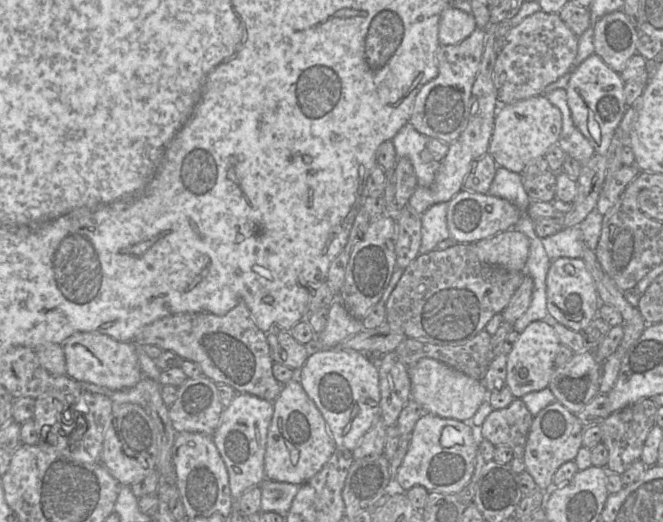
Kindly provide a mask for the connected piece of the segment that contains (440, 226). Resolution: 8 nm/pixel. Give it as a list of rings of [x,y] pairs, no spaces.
[[[440,202],[429,207],[421,215],[421,245],[419,254],[434,250],[438,243],[450,237],[447,226],[448,203]]]

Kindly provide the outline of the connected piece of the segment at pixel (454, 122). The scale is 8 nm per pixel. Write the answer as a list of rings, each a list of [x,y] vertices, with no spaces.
[[[476,27],[460,43],[439,46],[436,53],[438,75],[419,90],[410,116],[410,123],[418,132],[451,144],[465,130],[470,115],[472,86],[484,52],[485,36],[485,30]]]

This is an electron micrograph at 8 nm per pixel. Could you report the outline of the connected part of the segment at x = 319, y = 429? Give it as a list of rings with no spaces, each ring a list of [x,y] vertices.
[[[297,374],[283,386],[273,407],[264,457],[266,479],[302,485],[328,462],[336,448],[335,442],[322,414],[299,383]]]

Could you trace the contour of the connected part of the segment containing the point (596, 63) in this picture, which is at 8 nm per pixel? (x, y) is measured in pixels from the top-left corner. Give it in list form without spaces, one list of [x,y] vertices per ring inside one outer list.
[[[596,54],[587,57],[571,74],[565,88],[572,120],[599,155],[606,155],[612,137],[619,127],[627,104],[624,81]]]

